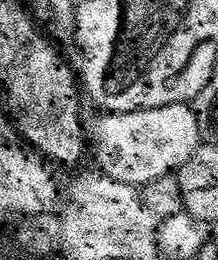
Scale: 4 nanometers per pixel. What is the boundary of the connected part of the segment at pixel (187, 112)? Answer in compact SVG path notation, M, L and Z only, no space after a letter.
M188 104L160 105L150 109L136 109L126 113L98 112L98 117L93 117L84 122L83 141L87 146L87 153L93 156L93 161L98 165L104 176L118 181L119 183L140 187L146 185L156 177L170 176L174 171L181 168L181 164L191 154L196 153L202 144L197 126L197 117Z

